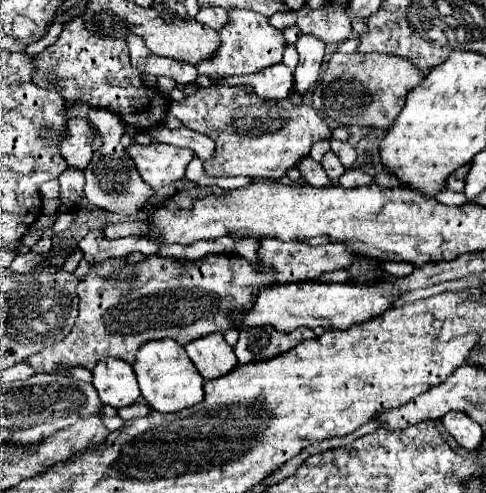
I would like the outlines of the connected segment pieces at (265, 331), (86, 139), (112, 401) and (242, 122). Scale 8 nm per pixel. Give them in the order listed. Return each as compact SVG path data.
M255 327L255 329L241 329L239 343L235 345L235 355L239 363L263 361L275 355L281 355L293 349L297 343L305 339L315 339L315 333L307 327L299 327L291 333L281 333L273 327Z
M71 117L67 121L67 131L69 131L69 137L61 145L61 153L63 153L65 161L67 161L67 165L85 169L89 165L89 161L91 161L91 153L93 153L91 145L97 139L95 129L89 123L89 119Z
M107 357L95 365L93 385L101 401L111 407L133 405L141 395L133 367L117 357Z
M249 85L199 89L179 103L173 101L169 111L181 119L187 129L205 133L215 141L213 157L203 163L209 177L249 175L253 179L275 181L281 179L287 169L295 167L297 161L311 151L315 141L331 139L329 125L311 107L295 107L289 99L263 101Z

